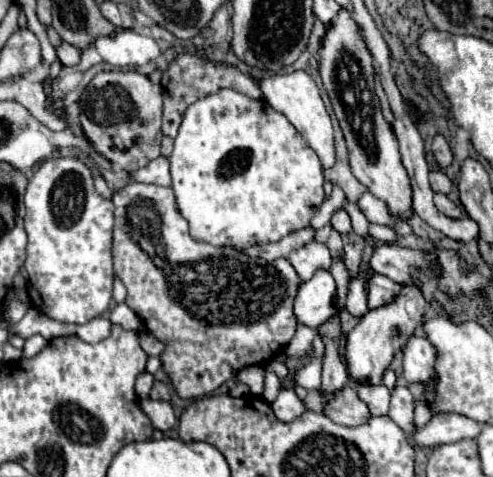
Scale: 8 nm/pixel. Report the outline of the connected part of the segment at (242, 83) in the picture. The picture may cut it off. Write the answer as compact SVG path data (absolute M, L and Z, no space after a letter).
M178 53L172 63L168 65L168 69L162 73L162 97L164 97L164 115L162 115L162 133L168 137L176 137L176 131L182 123L182 113L186 111L186 107L194 101L198 101L200 97L206 97L210 93L216 93L218 89L234 89L238 93L244 93L248 97L254 99L262 99L262 93L258 89L258 85L252 81L252 77L244 75L240 69L232 67L232 65L218 65L208 61L206 57L202 57L200 53Z

